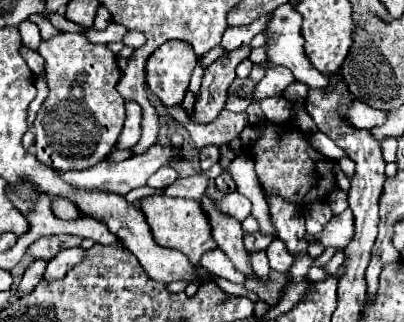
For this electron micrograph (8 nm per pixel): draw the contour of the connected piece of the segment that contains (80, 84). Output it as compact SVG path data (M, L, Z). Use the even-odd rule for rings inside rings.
M62 32L52 40L40 42L38 52L44 58L44 74L48 78L50 96L44 100L34 120L36 158L60 172L92 168L112 152L124 126L124 100L114 88L120 78L116 56L104 44L92 44L84 36L70 32Z

